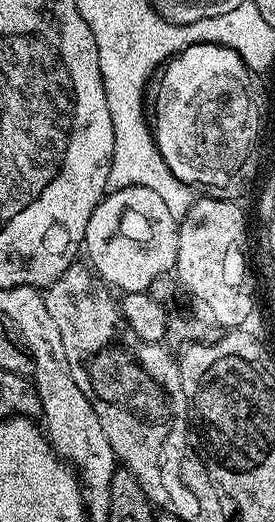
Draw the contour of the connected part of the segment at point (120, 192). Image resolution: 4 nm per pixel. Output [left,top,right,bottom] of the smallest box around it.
[82,187,178,294]

